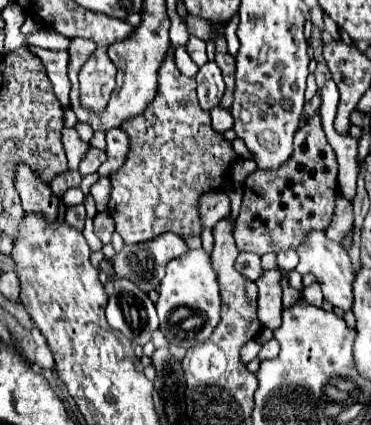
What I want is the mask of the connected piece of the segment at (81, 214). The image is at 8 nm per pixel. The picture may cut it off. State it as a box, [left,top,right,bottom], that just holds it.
[66,205,86,231]

